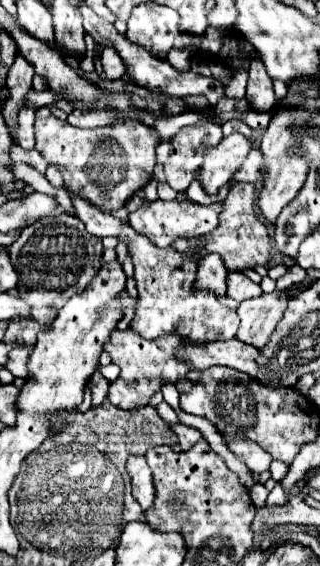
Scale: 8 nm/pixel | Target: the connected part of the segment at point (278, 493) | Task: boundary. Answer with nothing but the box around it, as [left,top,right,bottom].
[265,483,287,507]

